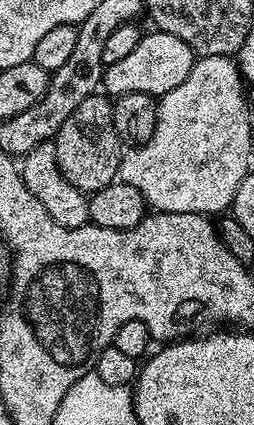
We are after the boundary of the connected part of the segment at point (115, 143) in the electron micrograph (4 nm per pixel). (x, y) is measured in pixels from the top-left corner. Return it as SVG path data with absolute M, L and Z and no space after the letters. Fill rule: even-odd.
M91 94L79 109L75 109L75 113L71 113L71 117L67 117L67 121L63 121L63 129L59 129L53 143L55 157L63 177L67 177L75 189L92 193L111 185L118 178L123 142L115 131L112 109L112 102L104 94Z

